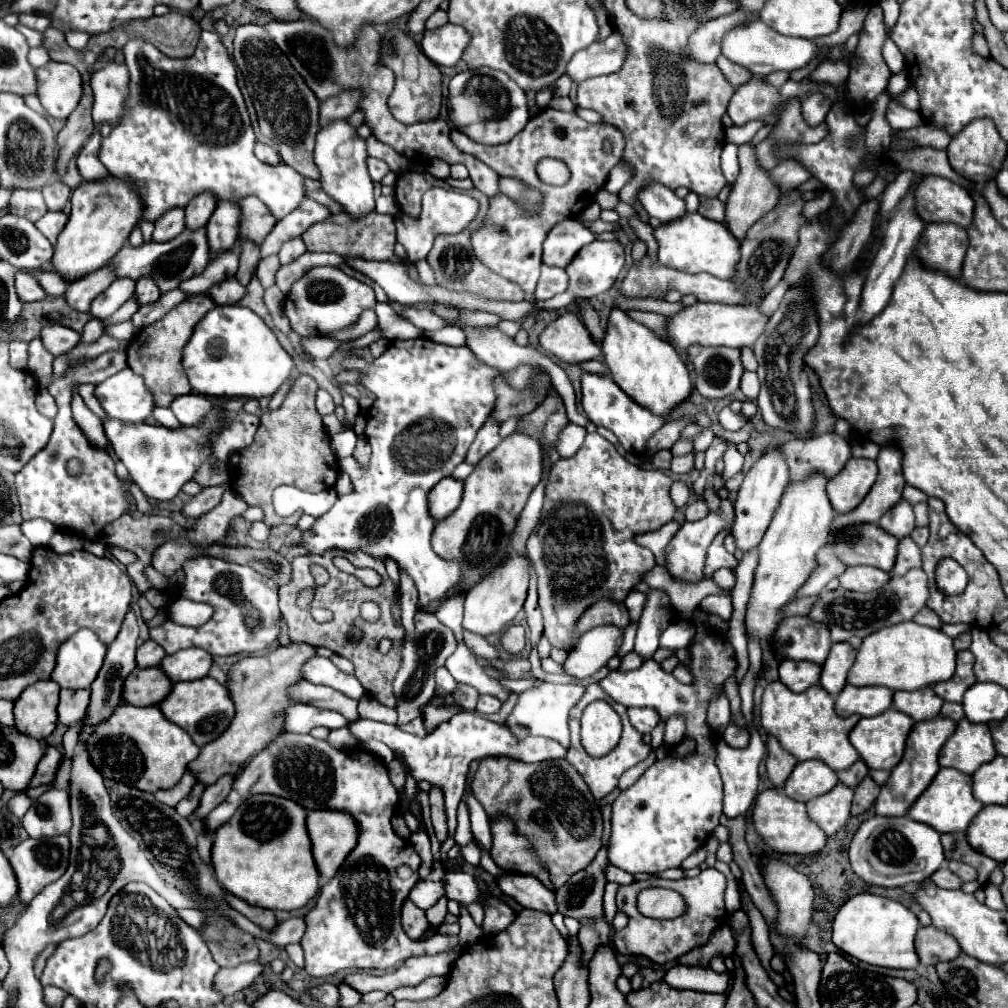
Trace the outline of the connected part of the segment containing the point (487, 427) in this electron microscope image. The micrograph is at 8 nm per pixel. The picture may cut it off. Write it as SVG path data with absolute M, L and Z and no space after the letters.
M493 416L487 418L487 422L481 426L481 430L477 432L477 438L475 442L471 444L469 452L467 452L467 462L469 464L477 464L487 452L491 452L497 444L501 442L501 436L499 436L499 424Z

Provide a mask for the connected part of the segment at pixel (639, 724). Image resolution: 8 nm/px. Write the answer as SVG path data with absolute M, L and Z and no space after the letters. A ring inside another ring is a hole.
M647 706L645 708L629 708L627 712L629 712L631 724L643 734L651 732L659 722L659 712L655 712L655 708L647 708Z

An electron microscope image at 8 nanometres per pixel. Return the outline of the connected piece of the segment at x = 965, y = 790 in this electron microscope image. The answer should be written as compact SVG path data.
M941 768L929 788L911 804L907 810L907 816L915 822L923 822L933 826L939 834L949 834L949 832L965 832L969 822L975 818L975 814L983 808L979 800L973 798L971 794L971 776L961 774L957 770Z

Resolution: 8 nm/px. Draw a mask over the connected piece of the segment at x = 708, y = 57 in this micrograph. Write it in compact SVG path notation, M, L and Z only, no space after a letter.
M735 10L731 14L719 16L715 20L709 20L697 28L689 36L689 54L693 60L707 64L715 62L715 58L721 54L721 36L725 34L725 28L733 28L733 24L743 24L745 20L753 20L753 16Z

